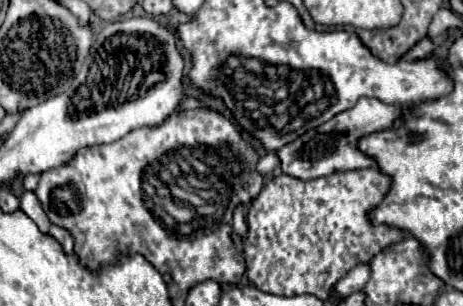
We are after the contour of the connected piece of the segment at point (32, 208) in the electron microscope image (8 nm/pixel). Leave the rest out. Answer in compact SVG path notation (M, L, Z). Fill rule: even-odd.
M23 192L23 196L21 196L21 206L19 206L19 208L39 226L41 232L47 232L47 230L49 230L51 222L49 222L49 218L43 214L43 208L39 206L39 200L35 198L33 192Z

